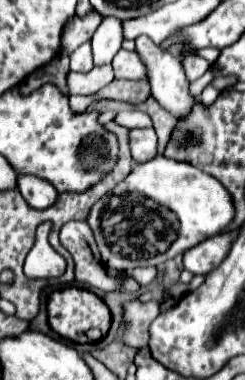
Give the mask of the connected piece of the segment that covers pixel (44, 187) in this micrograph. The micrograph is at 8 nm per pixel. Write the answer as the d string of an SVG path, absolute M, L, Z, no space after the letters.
M19 176L17 178L17 188L23 194L25 202L31 208L49 208L53 206L53 202L57 202L57 190L53 188L53 184L49 184L47 180L41 180L37 176Z

